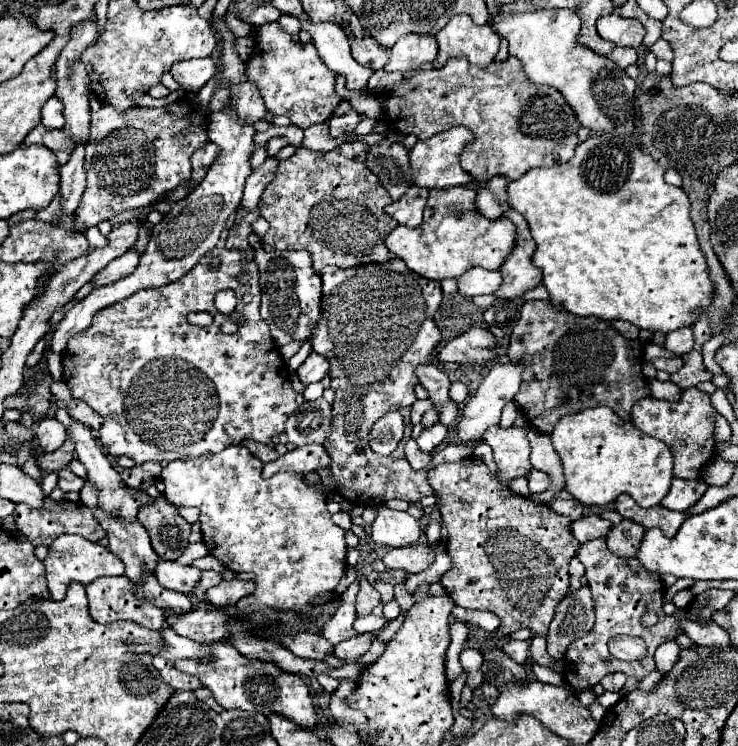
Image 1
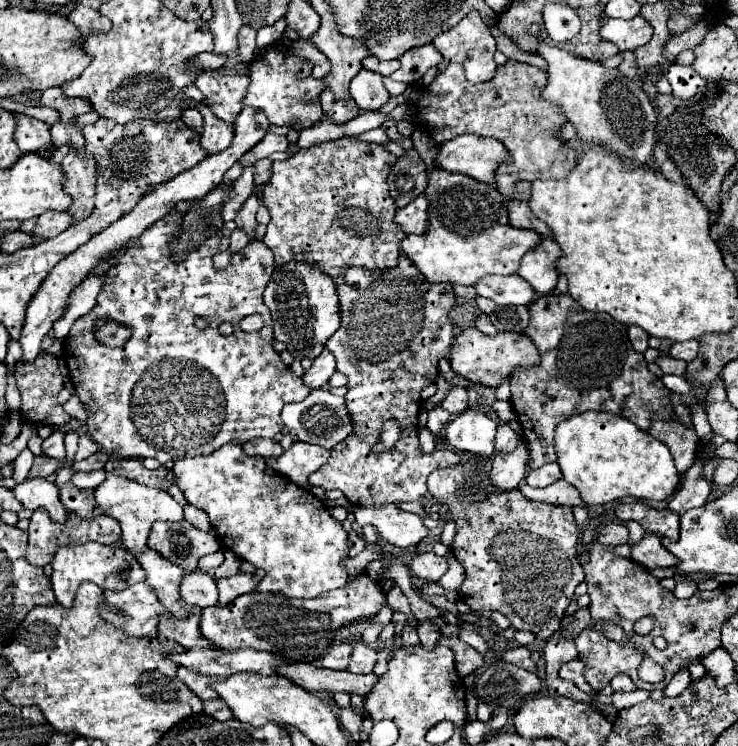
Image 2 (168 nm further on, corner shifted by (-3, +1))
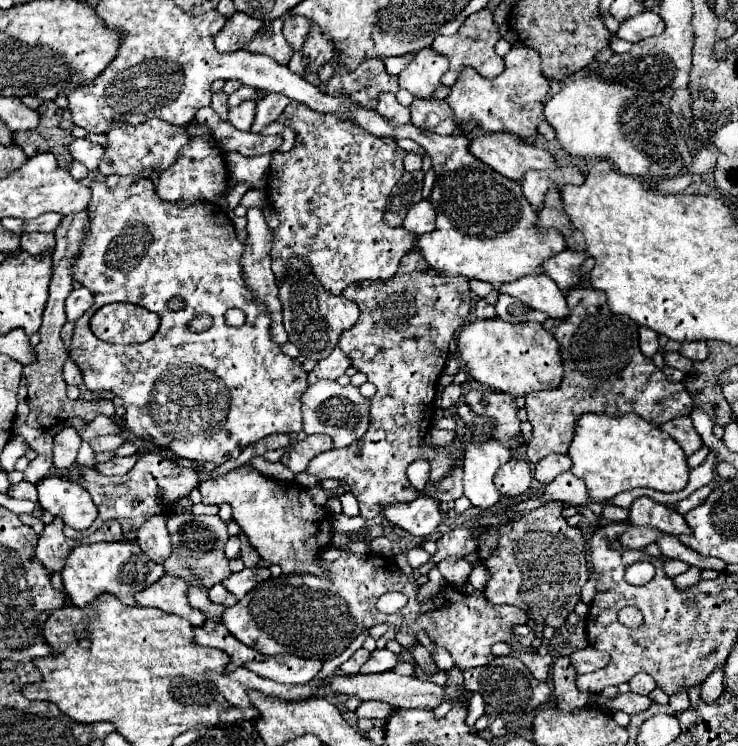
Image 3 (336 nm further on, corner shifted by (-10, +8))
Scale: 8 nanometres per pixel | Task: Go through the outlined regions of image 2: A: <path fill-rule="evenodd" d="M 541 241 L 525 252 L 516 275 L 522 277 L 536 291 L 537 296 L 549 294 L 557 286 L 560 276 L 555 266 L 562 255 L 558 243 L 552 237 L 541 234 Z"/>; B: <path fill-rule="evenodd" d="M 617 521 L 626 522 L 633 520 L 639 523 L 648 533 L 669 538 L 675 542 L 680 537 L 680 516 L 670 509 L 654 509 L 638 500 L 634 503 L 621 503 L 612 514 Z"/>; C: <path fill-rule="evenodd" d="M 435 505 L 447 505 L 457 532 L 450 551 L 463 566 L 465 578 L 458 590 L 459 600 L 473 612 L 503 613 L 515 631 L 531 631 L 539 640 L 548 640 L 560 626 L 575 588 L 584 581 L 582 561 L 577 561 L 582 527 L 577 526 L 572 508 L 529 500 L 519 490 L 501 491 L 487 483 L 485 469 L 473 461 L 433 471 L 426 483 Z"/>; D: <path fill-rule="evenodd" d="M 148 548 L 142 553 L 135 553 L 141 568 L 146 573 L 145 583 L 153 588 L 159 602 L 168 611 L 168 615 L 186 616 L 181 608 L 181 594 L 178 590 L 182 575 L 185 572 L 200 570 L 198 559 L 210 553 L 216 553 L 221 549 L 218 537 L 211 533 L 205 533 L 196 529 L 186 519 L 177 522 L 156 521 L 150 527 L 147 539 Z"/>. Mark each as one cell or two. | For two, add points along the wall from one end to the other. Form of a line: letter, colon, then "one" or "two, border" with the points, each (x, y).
A: one
B: one
C: one
D: two, border (148, 548), (153, 548), (185, 571)

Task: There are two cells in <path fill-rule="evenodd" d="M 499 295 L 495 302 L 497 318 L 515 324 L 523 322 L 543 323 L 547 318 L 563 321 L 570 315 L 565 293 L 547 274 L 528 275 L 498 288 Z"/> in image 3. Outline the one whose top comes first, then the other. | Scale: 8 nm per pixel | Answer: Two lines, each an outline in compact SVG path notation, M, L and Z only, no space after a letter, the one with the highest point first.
M547 274L523 276L519 280L499 286L498 291L520 299L529 308L536 309L553 320L566 320L571 312L565 293Z
M499 293L497 302L495 302L495 312L497 318L501 318L505 322L513 322L515 324L523 322L543 323L547 320L544 313L536 309L529 308L520 299L514 298L507 293Z

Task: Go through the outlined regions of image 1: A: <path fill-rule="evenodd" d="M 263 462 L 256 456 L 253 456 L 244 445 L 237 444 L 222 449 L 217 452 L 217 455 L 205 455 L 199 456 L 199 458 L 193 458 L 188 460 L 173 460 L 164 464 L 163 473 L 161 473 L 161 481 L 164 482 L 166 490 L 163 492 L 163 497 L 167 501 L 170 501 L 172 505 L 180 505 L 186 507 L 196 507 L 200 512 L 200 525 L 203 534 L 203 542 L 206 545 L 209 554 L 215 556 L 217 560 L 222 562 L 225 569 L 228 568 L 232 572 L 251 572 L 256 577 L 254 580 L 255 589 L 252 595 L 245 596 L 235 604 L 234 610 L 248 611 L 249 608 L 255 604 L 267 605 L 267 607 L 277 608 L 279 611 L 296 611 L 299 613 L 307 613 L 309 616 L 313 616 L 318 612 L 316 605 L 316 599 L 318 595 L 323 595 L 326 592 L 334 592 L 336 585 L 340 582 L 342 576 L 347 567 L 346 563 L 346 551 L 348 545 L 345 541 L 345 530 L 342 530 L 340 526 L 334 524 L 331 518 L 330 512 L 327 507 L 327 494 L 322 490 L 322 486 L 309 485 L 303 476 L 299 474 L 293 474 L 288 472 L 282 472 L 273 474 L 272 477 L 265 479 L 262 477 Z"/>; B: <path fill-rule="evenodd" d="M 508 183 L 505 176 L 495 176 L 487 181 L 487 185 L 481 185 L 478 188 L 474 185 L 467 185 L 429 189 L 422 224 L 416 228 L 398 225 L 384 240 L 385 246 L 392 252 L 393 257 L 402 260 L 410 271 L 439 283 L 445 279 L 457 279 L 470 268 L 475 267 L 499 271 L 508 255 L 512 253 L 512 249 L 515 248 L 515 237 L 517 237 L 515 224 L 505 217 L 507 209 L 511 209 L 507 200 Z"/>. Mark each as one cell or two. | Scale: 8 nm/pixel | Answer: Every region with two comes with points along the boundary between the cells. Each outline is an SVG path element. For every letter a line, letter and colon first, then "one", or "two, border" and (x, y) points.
A: one
B: two, border (476, 188), (474, 206), (492, 220), (504, 217)

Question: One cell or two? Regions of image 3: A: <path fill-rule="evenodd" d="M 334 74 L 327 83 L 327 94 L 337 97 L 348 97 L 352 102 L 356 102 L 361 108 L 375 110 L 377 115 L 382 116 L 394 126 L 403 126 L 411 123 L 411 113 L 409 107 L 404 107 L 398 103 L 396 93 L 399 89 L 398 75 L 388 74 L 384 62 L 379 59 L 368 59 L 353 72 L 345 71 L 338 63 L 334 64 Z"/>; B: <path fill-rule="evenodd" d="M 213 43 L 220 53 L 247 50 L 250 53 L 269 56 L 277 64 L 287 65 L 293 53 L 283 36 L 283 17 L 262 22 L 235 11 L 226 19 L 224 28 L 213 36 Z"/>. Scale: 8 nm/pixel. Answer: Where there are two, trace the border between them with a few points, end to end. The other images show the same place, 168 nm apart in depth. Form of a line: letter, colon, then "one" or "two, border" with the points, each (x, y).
A: two, border (394, 94), (389, 91), (383, 92), (377, 99), (375, 109)
B: two, border (263, 22), (252, 36), (243, 49)

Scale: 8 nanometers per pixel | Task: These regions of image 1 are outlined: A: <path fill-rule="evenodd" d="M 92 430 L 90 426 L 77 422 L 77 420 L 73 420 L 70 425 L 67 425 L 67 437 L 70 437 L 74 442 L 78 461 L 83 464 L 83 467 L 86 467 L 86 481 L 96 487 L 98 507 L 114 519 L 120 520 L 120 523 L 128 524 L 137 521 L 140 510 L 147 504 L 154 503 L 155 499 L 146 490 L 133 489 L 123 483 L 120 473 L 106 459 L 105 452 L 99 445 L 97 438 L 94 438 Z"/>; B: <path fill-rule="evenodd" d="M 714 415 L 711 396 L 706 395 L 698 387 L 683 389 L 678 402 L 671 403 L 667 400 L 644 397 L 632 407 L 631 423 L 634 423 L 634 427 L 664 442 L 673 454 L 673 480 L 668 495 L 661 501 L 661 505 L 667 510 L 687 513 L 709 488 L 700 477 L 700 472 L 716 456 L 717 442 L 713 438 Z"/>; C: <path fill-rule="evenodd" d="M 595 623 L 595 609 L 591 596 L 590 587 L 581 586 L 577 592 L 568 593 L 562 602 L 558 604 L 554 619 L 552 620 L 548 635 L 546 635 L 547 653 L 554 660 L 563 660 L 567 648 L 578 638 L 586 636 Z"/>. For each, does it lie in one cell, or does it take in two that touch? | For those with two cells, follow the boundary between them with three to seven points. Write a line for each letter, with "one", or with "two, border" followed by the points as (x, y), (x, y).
A: one
B: two, border (673, 477), (686, 479), (701, 477)
C: one

